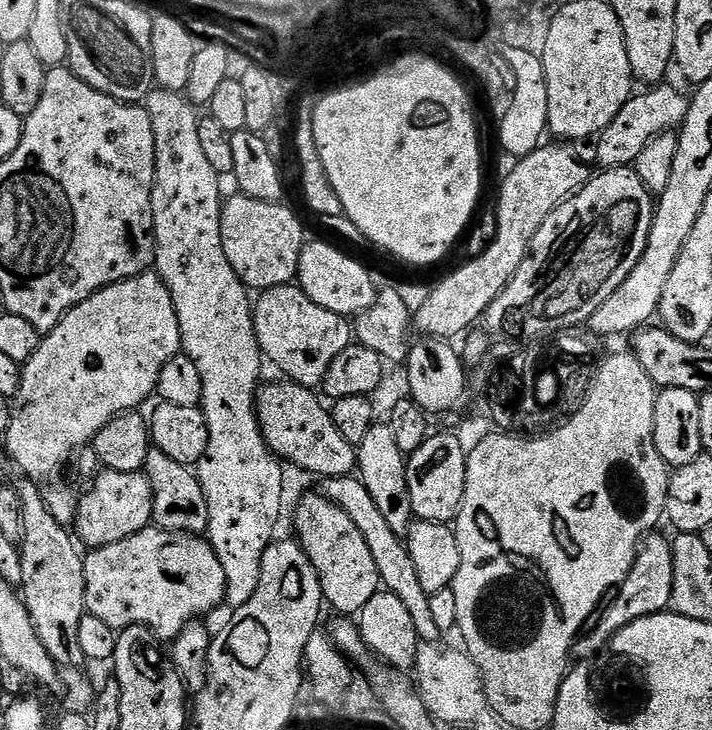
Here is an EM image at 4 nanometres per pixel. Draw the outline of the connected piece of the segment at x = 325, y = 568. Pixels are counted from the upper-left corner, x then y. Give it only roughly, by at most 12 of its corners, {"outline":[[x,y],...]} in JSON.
{"outline":[[323,494],[292,524],[327,607],[355,617],[382,588],[362,530]]}

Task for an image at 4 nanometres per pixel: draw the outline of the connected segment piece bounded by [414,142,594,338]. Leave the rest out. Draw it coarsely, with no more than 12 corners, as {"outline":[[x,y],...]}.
{"outline":[[544,142],[500,188],[496,241],[429,291],[424,336],[463,337],[512,281],[534,234],[594,175]]}

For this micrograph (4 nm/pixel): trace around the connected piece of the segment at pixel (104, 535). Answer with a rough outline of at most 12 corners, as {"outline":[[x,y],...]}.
{"outline":[[104,470],[80,497],[81,545],[110,546],[152,524],[143,472]]}

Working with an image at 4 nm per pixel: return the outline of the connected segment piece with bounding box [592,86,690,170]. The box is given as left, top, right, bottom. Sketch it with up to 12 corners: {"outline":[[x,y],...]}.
{"outline":[[676,88],[629,96],[592,152],[596,170],[635,165],[660,132],[683,124]]}

